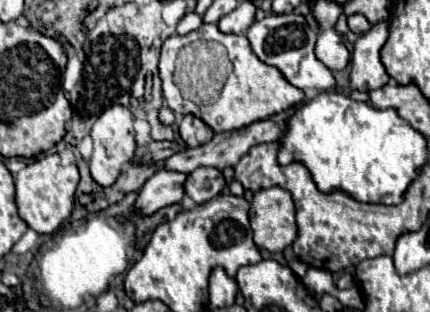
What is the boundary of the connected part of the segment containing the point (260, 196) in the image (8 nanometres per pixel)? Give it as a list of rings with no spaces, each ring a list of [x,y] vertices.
[[[283,188],[259,190],[249,208],[253,242],[269,252],[281,252],[297,236],[295,206]]]

